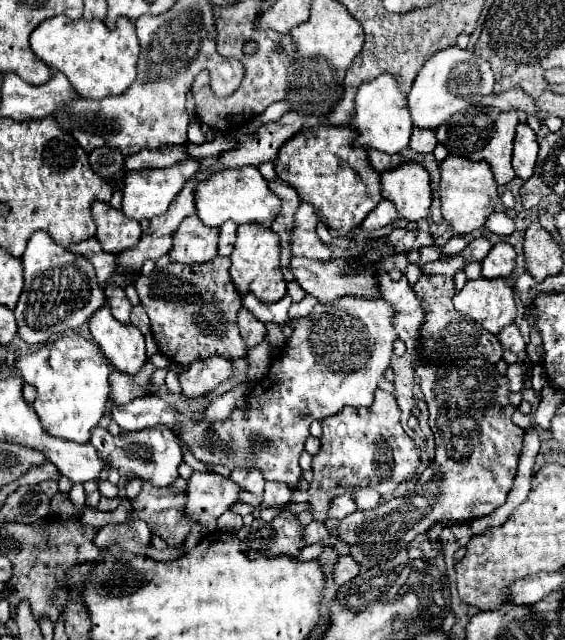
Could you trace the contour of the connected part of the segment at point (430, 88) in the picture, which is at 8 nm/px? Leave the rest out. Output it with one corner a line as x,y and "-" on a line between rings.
443,49
437,55
433,55
415,77
415,83
407,95
411,121
419,129
437,129
455,113
469,109
477,99
493,93
493,83
495,75
485,59
481,59
469,49

